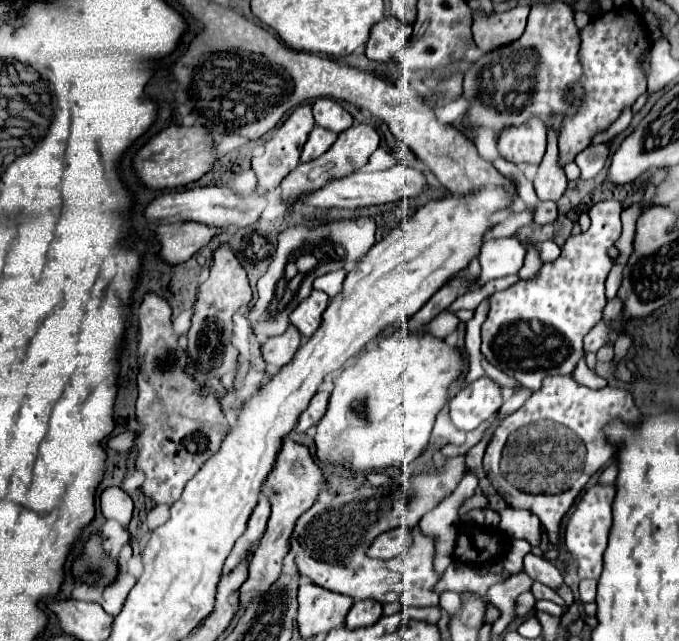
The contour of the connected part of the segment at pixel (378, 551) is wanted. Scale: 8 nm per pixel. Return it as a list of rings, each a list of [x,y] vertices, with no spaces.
[[[397,527],[397,529],[381,533],[367,549],[367,555],[373,559],[393,559],[401,555],[411,545],[411,541],[413,541],[411,529]]]

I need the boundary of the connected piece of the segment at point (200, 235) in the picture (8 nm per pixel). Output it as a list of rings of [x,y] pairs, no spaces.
[[[197,221],[159,225],[157,237],[161,241],[161,257],[173,265],[183,263],[199,249],[203,249],[217,233],[219,229]]]

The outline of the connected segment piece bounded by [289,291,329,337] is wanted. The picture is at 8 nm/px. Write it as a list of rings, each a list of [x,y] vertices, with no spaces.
[[[313,291],[305,301],[299,303],[299,307],[289,315],[291,323],[301,331],[301,335],[311,337],[315,329],[321,325],[321,315],[329,303],[327,293]]]

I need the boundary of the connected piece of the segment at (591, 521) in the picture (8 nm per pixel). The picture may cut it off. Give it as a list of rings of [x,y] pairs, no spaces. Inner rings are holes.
[[[593,485],[585,491],[581,503],[577,505],[575,513],[571,515],[565,531],[565,549],[573,559],[573,565],[579,571],[581,579],[599,579],[603,569],[603,551],[607,547],[607,535],[611,529],[611,503],[615,497],[613,485]]]

